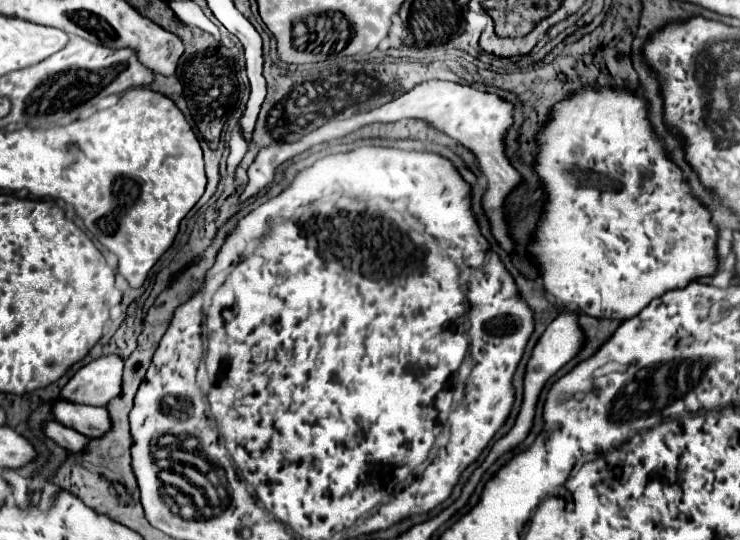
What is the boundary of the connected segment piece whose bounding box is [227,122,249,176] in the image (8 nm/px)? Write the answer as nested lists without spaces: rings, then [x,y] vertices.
[[[237,122],[235,130],[233,130],[233,134],[231,134],[231,140],[229,140],[229,150],[231,150],[231,154],[229,154],[229,158],[227,158],[227,172],[229,172],[231,176],[233,176],[235,166],[241,162],[243,154],[247,152],[247,146],[249,146],[249,142],[241,136],[241,122]]]

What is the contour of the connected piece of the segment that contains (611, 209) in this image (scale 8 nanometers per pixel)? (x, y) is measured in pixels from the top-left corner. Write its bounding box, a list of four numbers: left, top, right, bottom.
[529,88,717,318]

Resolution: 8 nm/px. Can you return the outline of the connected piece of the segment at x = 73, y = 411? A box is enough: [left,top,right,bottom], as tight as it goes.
[51,400,109,436]

